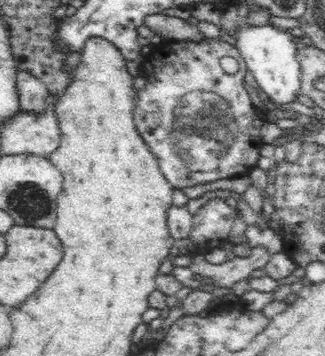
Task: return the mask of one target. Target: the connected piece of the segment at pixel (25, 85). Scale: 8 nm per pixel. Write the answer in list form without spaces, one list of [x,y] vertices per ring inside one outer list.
[[[17,70],[16,78],[23,112],[42,114],[52,107],[53,101],[49,99],[46,85],[39,78],[24,70]]]

